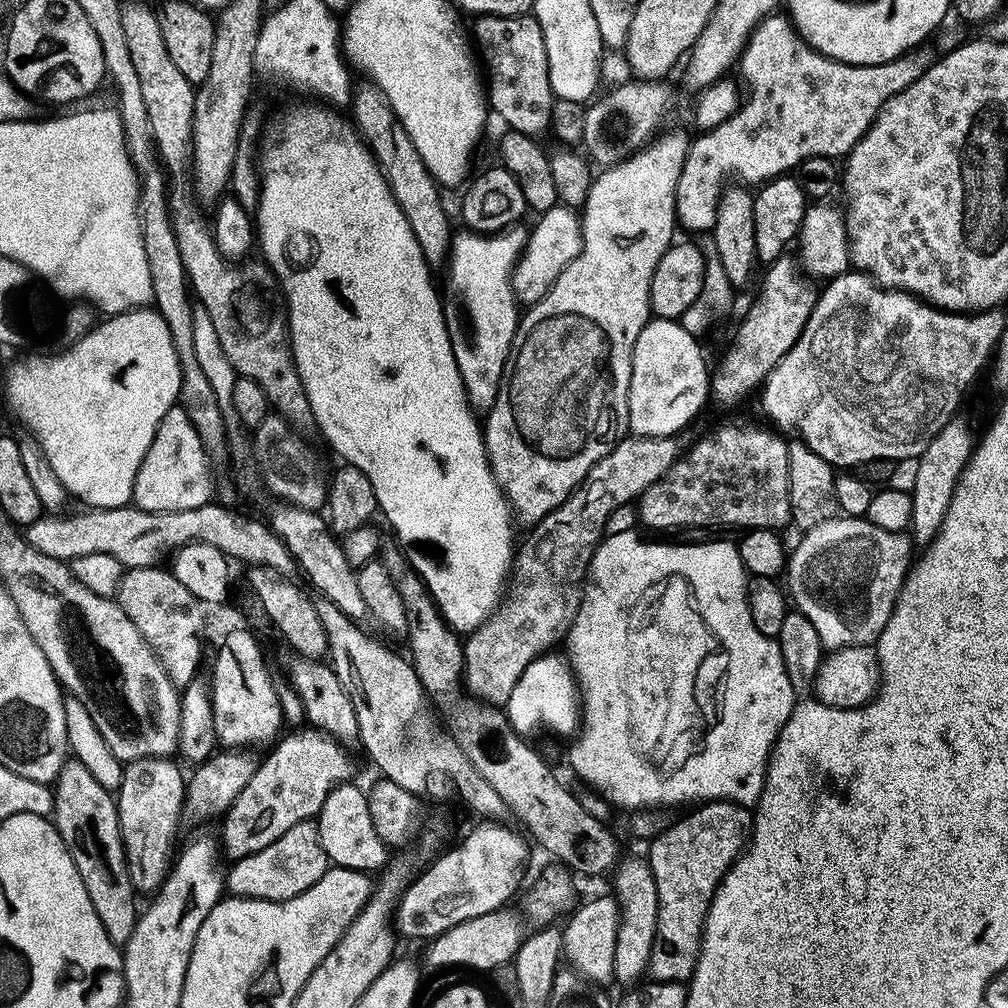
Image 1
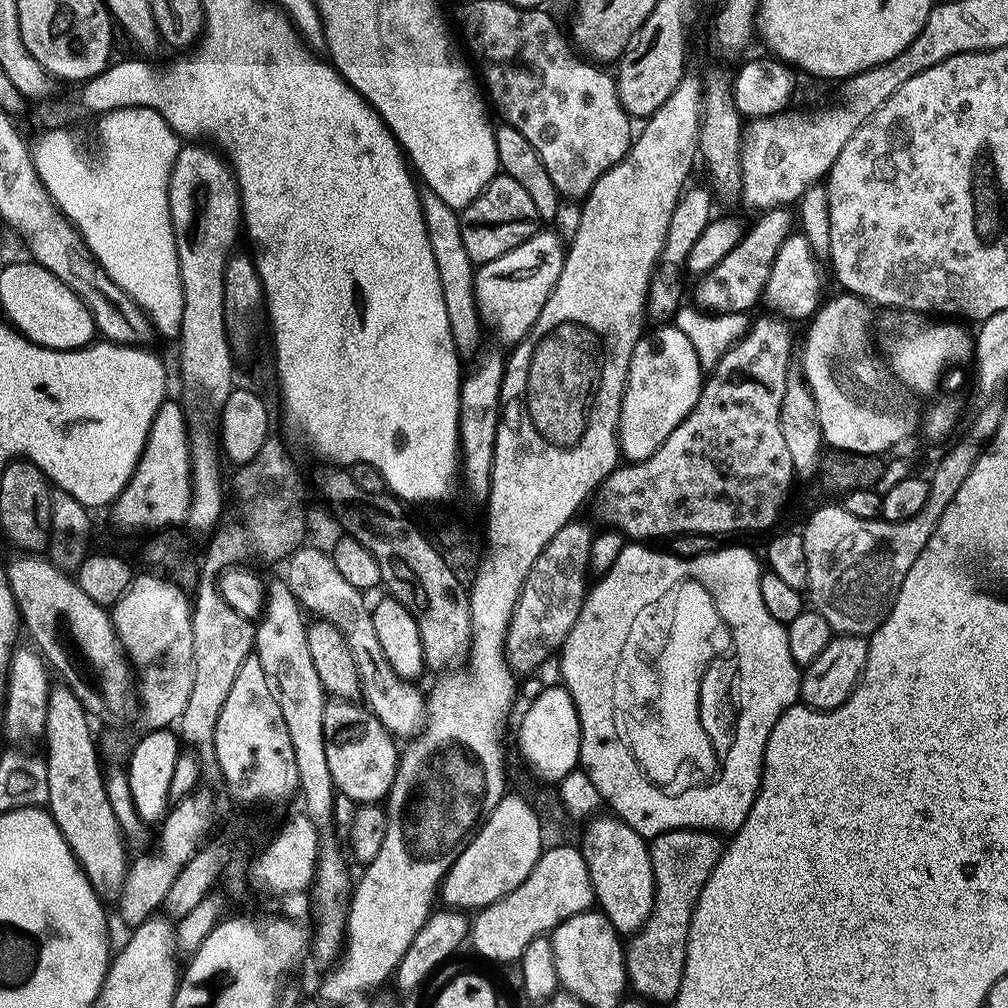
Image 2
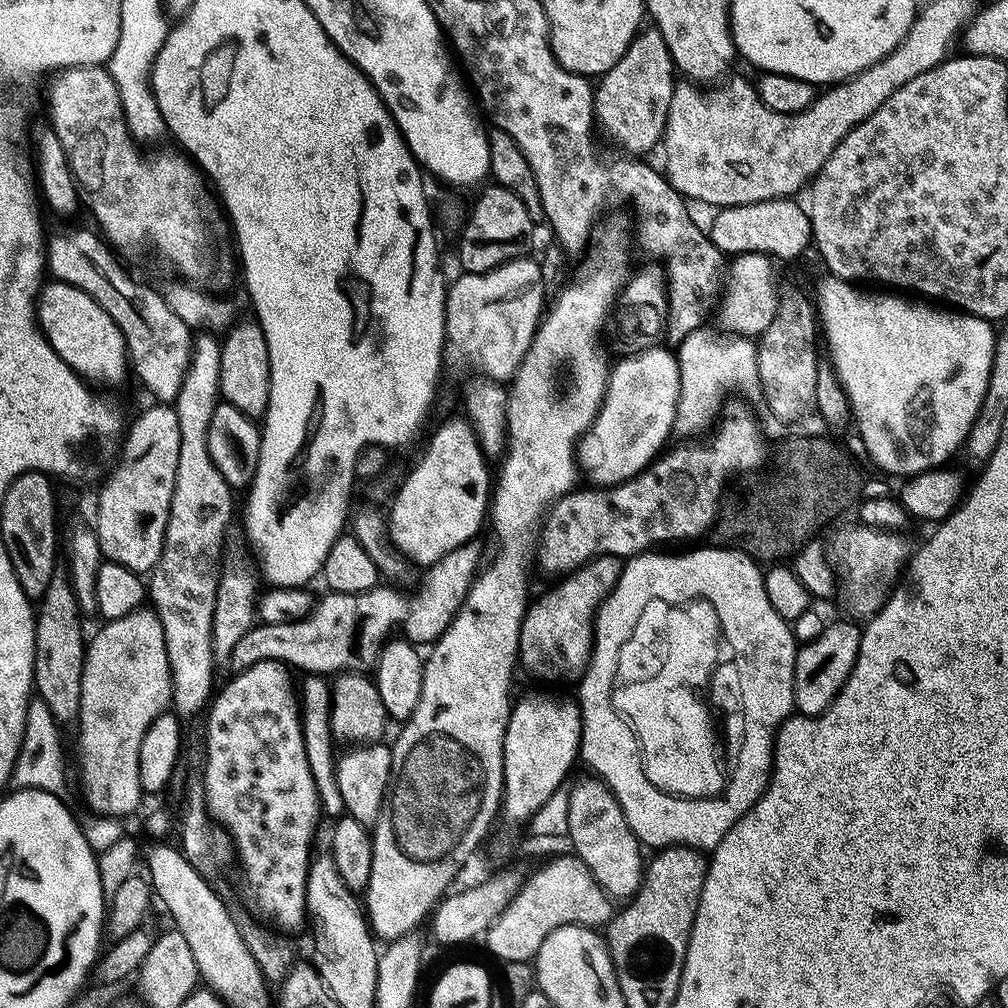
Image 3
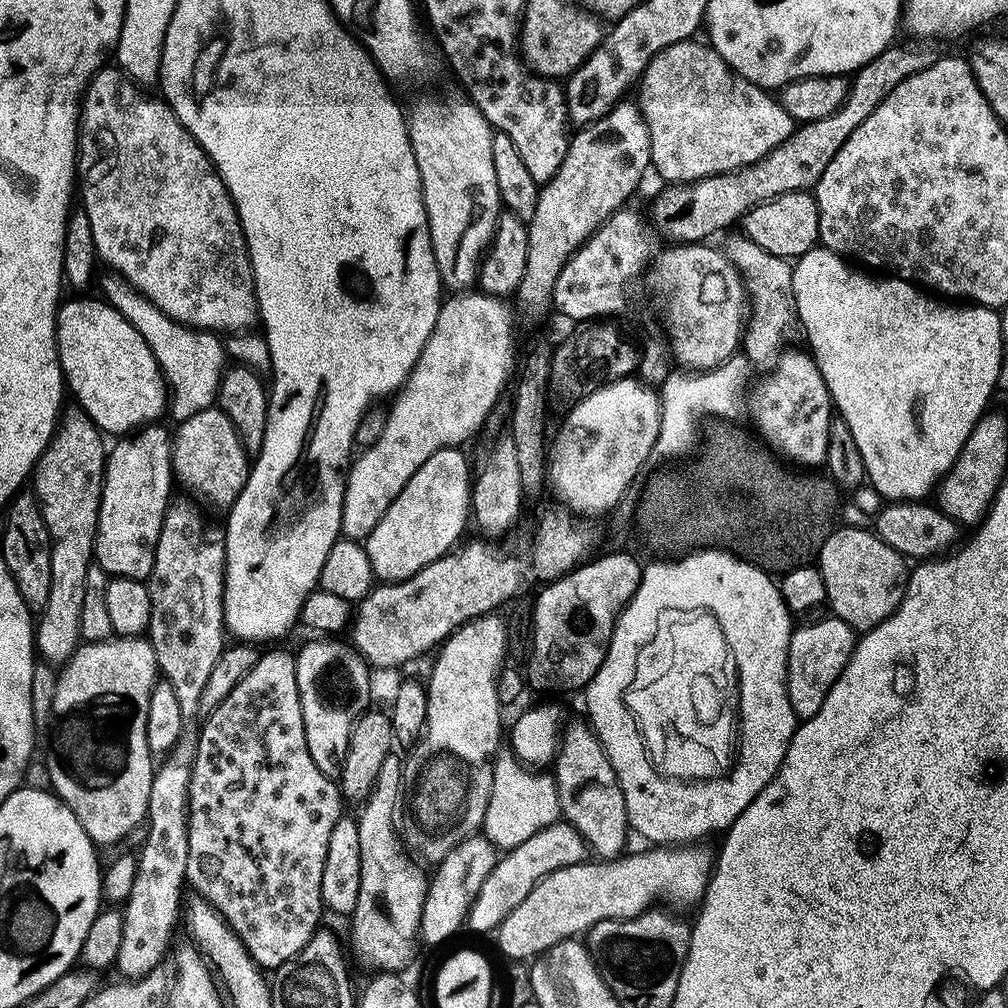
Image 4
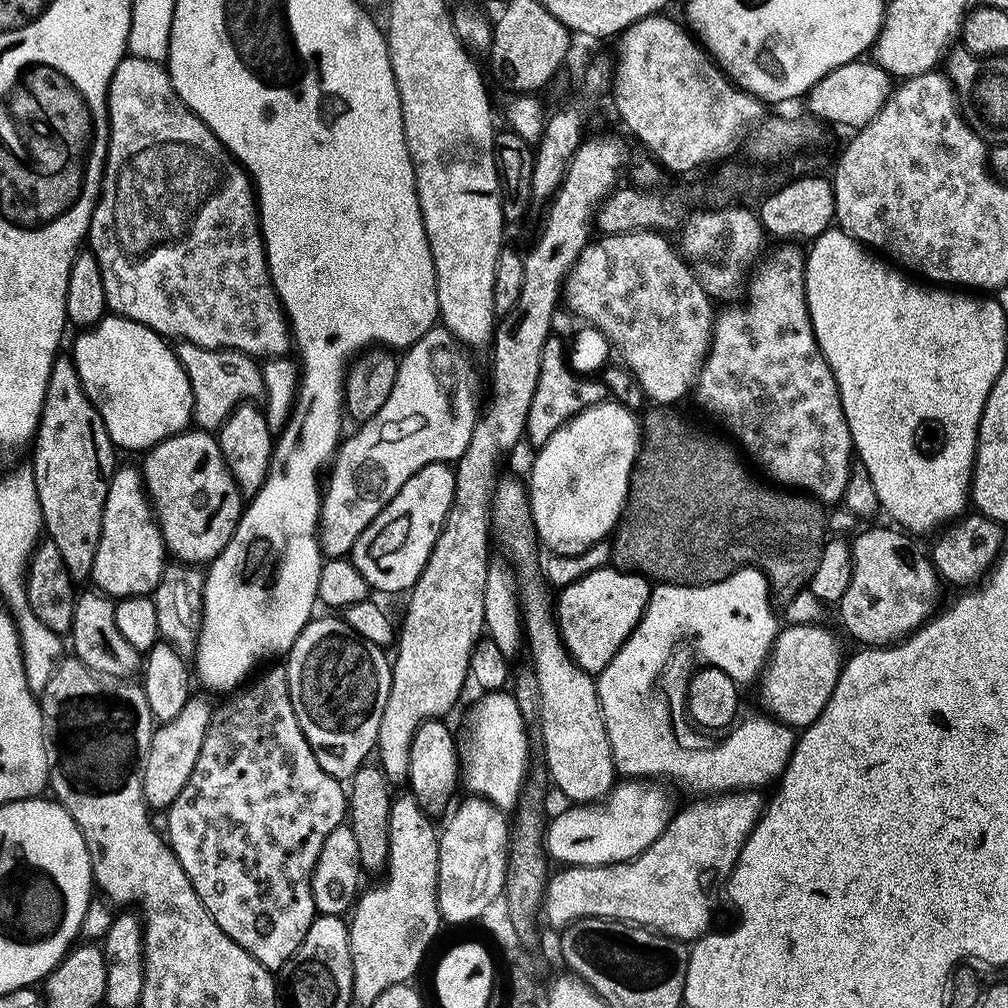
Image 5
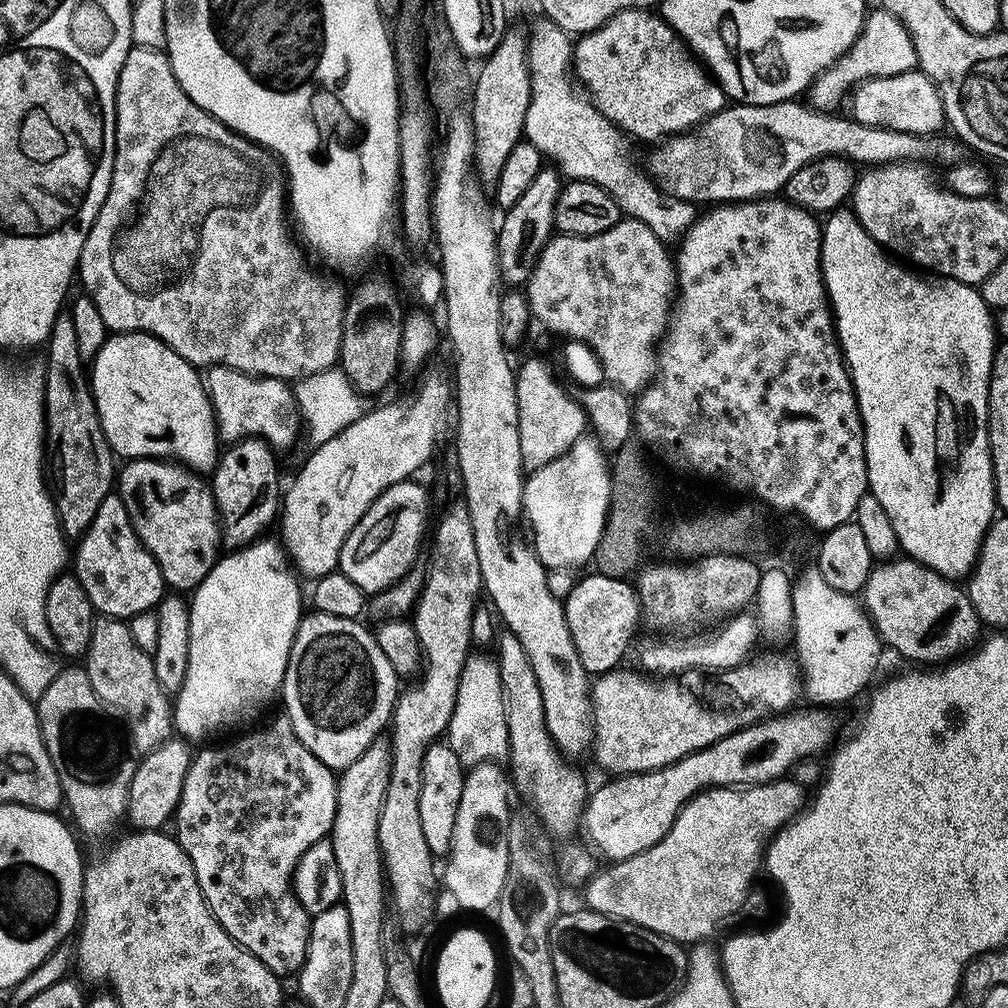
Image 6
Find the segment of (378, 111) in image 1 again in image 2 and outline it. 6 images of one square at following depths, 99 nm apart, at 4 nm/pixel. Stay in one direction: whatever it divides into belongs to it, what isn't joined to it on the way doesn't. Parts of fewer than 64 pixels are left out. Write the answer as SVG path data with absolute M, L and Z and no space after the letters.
M427 190L419 193L420 210L424 215L426 238L430 238L430 250L434 254L434 266L438 266L438 282L442 286L442 302L446 302L446 318L450 322L452 341L461 353L468 352L478 340L482 322L478 317L475 293L472 291L474 265L462 246L462 230L457 209L446 206L438 194Z

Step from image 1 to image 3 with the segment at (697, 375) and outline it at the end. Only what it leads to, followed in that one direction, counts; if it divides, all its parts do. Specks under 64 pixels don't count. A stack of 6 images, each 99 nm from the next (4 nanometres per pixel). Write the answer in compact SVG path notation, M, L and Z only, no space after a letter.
M657 346L642 350L633 356L617 359L608 373L608 388L604 392L600 408L596 411L594 422L576 445L576 463L579 471L583 475L585 472L592 479L589 481L596 486L620 484L623 480L629 480L630 477L643 472L665 447L664 439L673 431L678 400L679 362L675 351Z

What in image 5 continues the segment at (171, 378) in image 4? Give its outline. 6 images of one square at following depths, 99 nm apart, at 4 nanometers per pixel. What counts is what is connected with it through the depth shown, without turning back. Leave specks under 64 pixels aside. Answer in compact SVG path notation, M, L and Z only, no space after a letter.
M187 342L177 343L174 351L190 378L192 419L197 429L218 430L240 404L255 401L255 396L264 396L263 373L257 361L245 352L229 348L203 348Z

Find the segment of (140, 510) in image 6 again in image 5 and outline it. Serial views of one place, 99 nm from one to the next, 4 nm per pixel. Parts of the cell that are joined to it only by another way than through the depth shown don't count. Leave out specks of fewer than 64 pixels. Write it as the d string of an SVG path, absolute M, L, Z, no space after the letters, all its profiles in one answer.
M185 430L158 442L143 453L142 479L148 502L164 539L164 547L177 561L189 566L207 566L230 542L240 521L242 493L224 461L220 441L208 430Z

